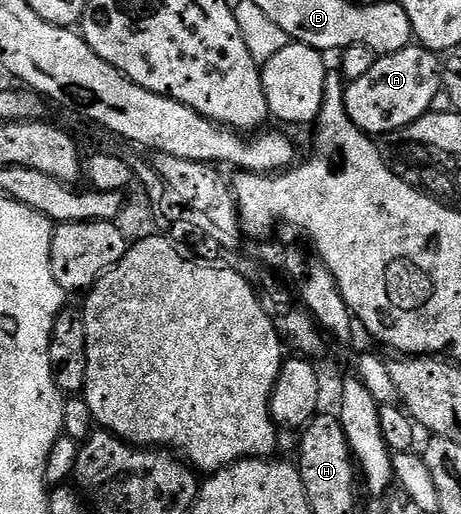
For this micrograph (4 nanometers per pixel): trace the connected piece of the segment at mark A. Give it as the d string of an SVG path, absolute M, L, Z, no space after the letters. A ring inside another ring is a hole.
M410 46L395 54L378 56L368 74L363 74L363 78L358 80L348 81L345 105L351 122L355 122L355 126L359 126L366 136L374 138L382 138L388 132L400 133L436 105L433 103L437 95L440 97L443 92L442 71L443 64L438 53L420 46Z

